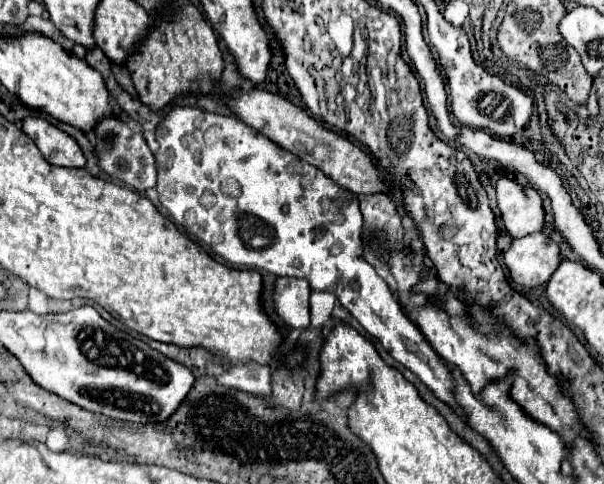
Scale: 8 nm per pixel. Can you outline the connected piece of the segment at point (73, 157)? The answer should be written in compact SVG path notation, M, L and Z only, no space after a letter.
M27 117L23 119L23 133L33 139L33 143L51 165L67 169L85 167L85 155L79 145L51 123L39 117Z

